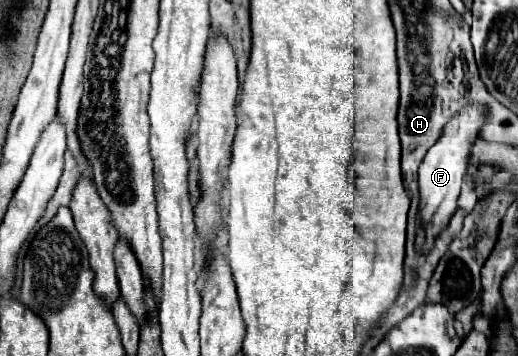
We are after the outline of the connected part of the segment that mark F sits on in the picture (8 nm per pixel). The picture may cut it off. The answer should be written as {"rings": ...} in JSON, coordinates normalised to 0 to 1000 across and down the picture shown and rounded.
{"rings":[[[898,298],[882,315],[882,326],[859,354],[855,382],[828,416],[813,466],[809,466],[809,629],[813,635],[863,635],[867,612],[882,590],[886,534],[898,500],[898,444],[905,438],[905,410],[921,393],[925,360],[936,343],[932,298]]]}

